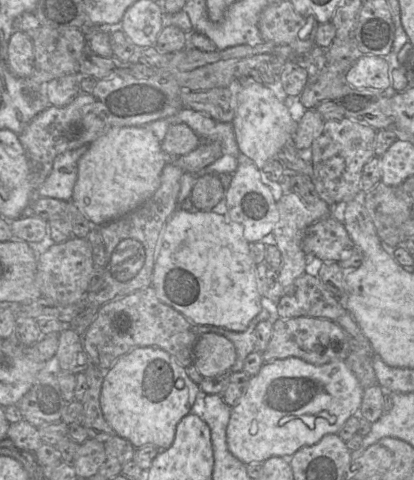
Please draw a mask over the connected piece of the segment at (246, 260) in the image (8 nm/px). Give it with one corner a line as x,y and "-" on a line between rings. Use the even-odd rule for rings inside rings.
180,207
167,221
159,240
152,286
157,297
195,325
212,325
243,332
263,309
256,281
257,264
240,223
213,211
189,212

